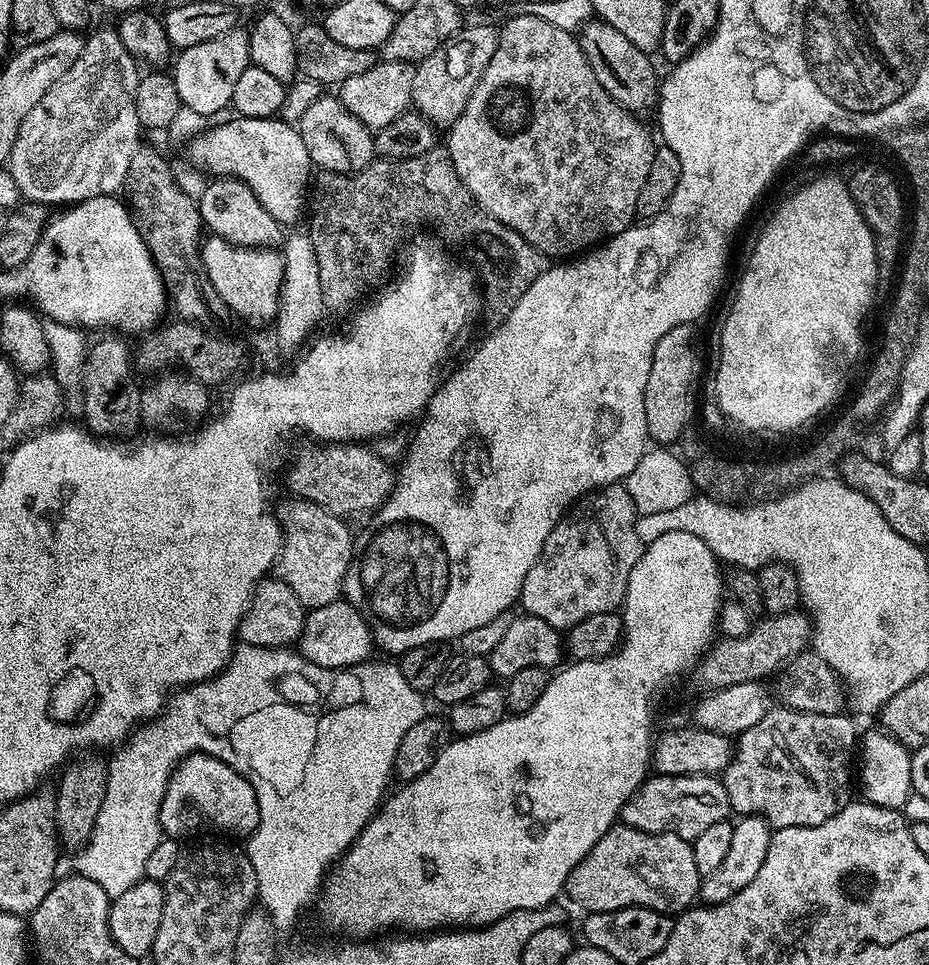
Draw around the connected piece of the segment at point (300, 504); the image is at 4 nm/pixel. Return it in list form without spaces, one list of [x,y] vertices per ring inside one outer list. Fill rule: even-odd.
[[[297,498],[279,505],[278,519],[282,533],[280,554],[274,565],[275,579],[286,582],[304,603],[305,609],[326,606],[341,599],[344,579],[354,555],[354,532],[341,517],[327,512],[312,500]]]

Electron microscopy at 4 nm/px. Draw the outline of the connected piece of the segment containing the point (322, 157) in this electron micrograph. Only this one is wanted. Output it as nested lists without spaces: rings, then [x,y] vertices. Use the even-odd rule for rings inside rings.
[[[321,94],[298,121],[302,143],[313,165],[322,172],[354,173],[372,163],[376,156],[373,129],[354,118],[350,110],[335,95]]]

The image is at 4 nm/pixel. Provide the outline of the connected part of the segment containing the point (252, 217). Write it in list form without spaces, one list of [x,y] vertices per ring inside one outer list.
[[[221,176],[209,181],[204,193],[198,196],[198,207],[203,227],[211,235],[221,236],[228,244],[247,248],[276,248],[285,239],[285,229],[273,218],[270,210],[258,202],[254,190],[250,190],[246,182],[233,176]]]

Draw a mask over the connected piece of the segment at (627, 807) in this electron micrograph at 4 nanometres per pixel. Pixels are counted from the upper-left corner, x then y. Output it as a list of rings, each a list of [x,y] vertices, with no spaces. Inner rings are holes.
[[[652,774],[620,809],[619,819],[643,832],[676,832],[682,839],[694,841],[707,827],[729,816],[728,795],[717,777]]]

